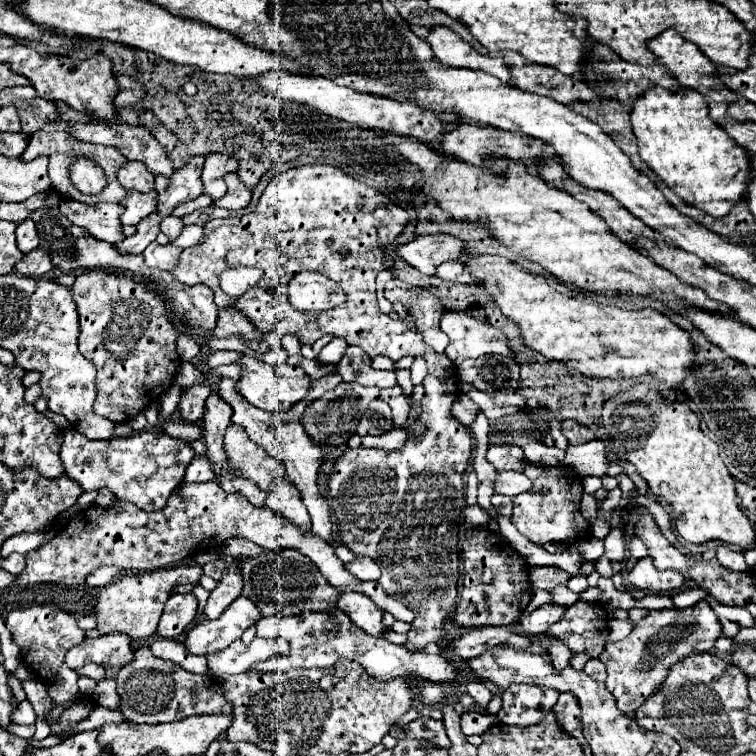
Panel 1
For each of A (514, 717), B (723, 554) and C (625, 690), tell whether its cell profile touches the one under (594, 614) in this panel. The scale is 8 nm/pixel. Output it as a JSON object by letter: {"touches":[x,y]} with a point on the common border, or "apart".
{"A":"apart","B":"apart","C":{"touches":[603,649]}}

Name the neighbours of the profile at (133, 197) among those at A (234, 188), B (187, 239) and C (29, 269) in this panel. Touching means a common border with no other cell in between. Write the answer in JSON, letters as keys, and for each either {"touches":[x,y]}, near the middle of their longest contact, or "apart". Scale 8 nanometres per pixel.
{"A":"apart","B":"apart","C":"apart"}

